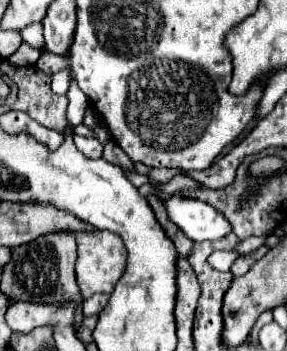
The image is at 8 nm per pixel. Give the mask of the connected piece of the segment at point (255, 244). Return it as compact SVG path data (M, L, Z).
M245 238L245 240L241 242L241 246L239 246L239 242L237 242L237 246L235 246L233 250L235 250L239 256L245 256L245 254L257 250L263 242L265 242L265 238Z

